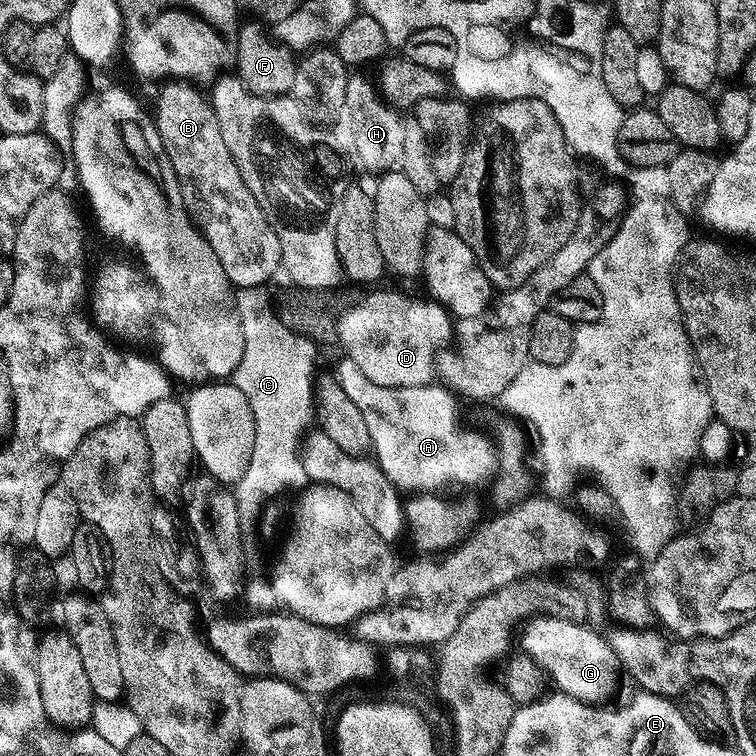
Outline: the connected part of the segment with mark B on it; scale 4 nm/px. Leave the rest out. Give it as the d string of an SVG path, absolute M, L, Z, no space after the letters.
M169 79L159 85L154 119L162 138L164 153L178 178L184 209L198 231L210 242L210 250L218 254L222 270L237 289L267 285L268 279L281 271L278 234L266 222L262 206L250 194L230 149L222 139L212 101L197 85L187 80Z

